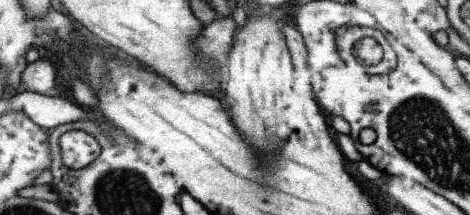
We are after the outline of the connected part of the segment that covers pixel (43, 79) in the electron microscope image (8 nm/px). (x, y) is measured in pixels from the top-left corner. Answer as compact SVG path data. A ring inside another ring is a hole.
M40 59L27 62L21 74L21 84L24 84L22 87L26 87L26 91L39 94L55 92L59 88L52 62Z

